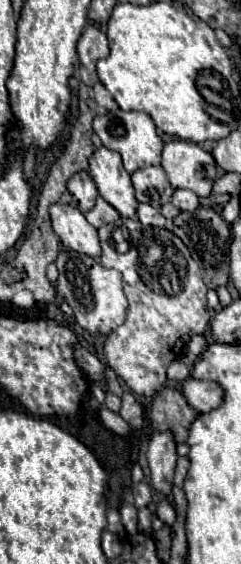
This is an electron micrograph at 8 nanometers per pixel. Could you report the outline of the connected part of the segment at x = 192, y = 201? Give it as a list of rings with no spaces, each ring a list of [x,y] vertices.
[[[176,189],[172,195],[172,205],[178,207],[180,211],[194,211],[198,207],[198,197],[192,191]]]

